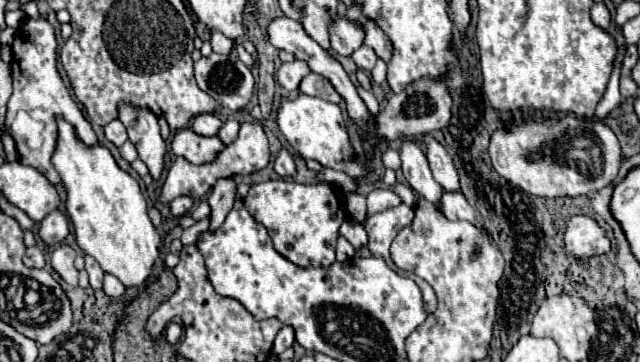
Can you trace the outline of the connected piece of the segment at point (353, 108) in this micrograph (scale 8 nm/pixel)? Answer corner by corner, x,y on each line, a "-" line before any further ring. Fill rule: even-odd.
283,16
283,18
275,18
275,20
271,22
271,26
269,26
269,42
271,42
275,48
279,48
279,50
287,50
287,52
291,52
293,56
305,60
305,62
309,64
311,72
325,76
325,78
337,88
337,92
343,96
343,100
347,102
349,116
351,116
359,126
367,126
367,122
369,122
369,110
367,110
365,102
359,98
359,94
357,94
353,82
349,80
347,72
343,70
343,66
341,66
341,64
339,64
329,52
325,52
325,50
323,50
323,48
321,48
321,46
319,46
319,44
317,44
307,32
305,32
305,28
301,26
301,22
291,20
291,18
287,18
287,16

